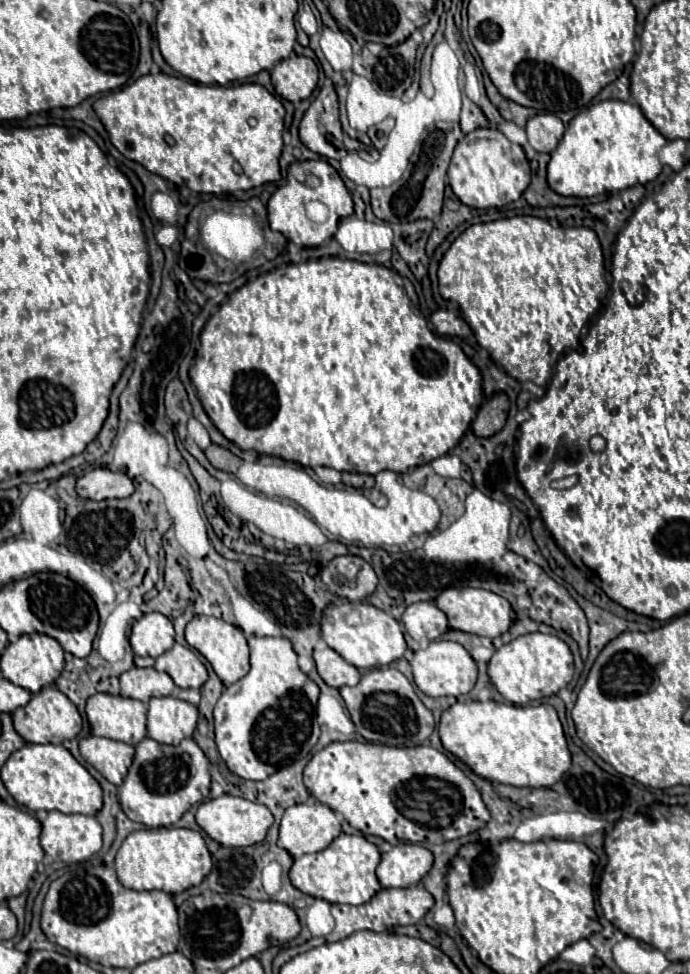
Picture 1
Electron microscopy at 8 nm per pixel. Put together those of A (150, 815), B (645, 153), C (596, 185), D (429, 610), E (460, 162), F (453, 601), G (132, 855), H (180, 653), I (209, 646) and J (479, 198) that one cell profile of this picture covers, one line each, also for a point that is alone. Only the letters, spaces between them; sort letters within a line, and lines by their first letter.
A
B C
D
E J
F
G
H
I

